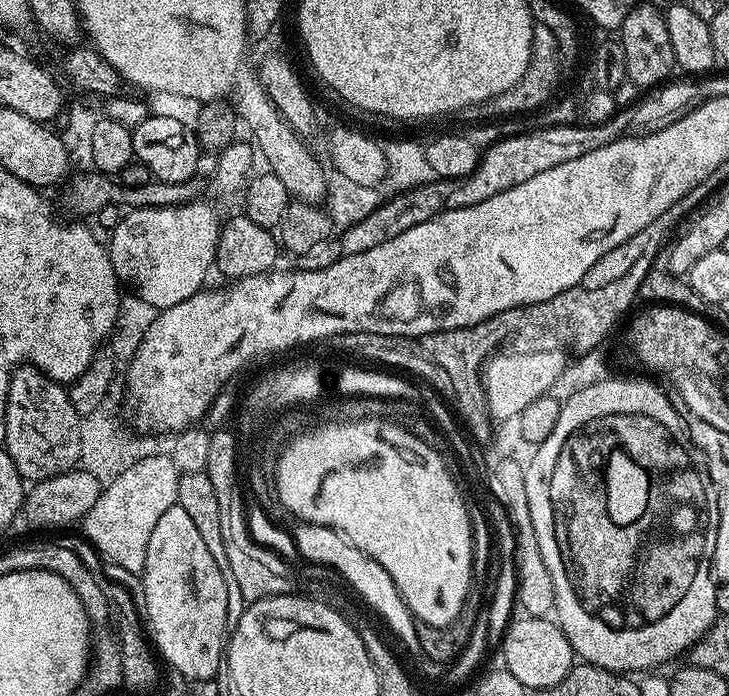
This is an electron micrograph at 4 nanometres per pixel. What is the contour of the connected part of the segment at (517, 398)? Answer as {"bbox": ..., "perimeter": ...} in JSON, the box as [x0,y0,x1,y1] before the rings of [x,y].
{"bbox":[482,351,566,421],"perimeter":[[[497,351],[488,357],[482,368],[482,379],[484,381],[484,393],[486,394],[486,402],[488,403],[488,414],[493,421],[508,420],[519,417],[522,410],[526,410],[526,406],[530,406],[530,402],[534,402],[534,398],[542,398],[548,395],[550,386],[557,381],[558,375],[562,374],[566,365],[566,358],[560,352],[504,352]]]}

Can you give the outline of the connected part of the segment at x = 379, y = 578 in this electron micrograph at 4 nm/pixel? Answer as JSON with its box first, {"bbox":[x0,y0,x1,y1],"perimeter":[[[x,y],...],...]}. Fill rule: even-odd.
{"bbox":[291,522,418,650],"perimeter":[[[300,522],[295,526],[297,528],[293,527],[291,529],[292,540],[302,549],[302,554],[311,556],[316,562],[326,563],[333,573],[337,572],[384,619],[385,626],[406,647],[410,648],[410,650],[418,649],[417,621],[406,606],[404,599],[400,597],[400,592],[394,586],[390,574],[386,574],[386,570],[382,570],[382,566],[378,566],[378,562],[374,562],[374,558],[362,554],[362,550],[354,547],[342,533],[321,524],[305,524]]]}

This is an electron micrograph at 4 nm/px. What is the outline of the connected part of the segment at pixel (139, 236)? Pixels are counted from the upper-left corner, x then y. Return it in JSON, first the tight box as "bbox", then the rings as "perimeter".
{"bbox":[107,198,222,308],"perimeter":[[[204,198],[186,204],[168,205],[165,208],[134,208],[121,215],[116,227],[111,229],[112,244],[107,245],[108,256],[114,266],[114,274],[121,285],[133,288],[149,308],[169,308],[186,302],[186,298],[205,287],[208,271],[213,271],[216,262],[216,247],[222,227],[222,216]]]}

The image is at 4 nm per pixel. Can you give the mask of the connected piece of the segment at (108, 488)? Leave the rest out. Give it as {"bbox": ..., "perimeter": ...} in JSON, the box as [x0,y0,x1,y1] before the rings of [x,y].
{"bbox":[82,455,178,569],"perimeter":[[[171,455],[141,456],[128,469],[103,485],[98,502],[90,506],[82,521],[83,535],[89,544],[107,563],[124,568],[139,569],[146,566],[146,546],[150,546],[150,534],[158,518],[176,504],[178,478]]]}

